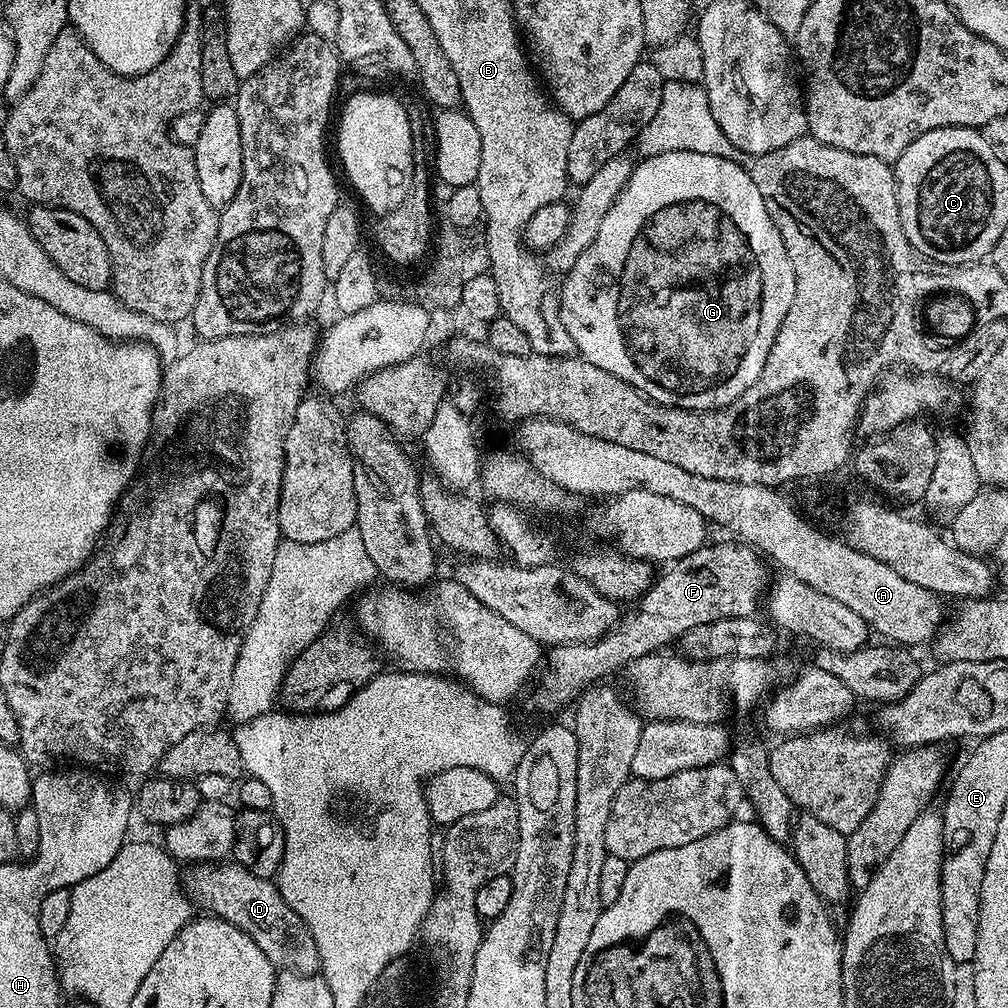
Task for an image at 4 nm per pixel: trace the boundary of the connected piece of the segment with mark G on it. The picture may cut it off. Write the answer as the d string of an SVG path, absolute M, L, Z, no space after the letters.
M667 152L657 156L645 156L632 169L629 180L623 190L618 194L606 216L602 218L602 224L598 229L597 237L590 246L586 247L581 257L574 262L572 268L567 269L564 285L560 288L560 300L558 299L558 320L564 323L564 332L572 339L572 344L577 348L583 360L594 366L602 366L602 370L610 370L614 378L622 378L630 386L634 386L643 396L656 404L665 404L671 408L689 408L691 412L710 412L714 408L721 408L730 402L737 400L746 389L754 386L758 374L762 374L762 366L766 366L766 354L770 354L770 346L774 346L774 338L778 334L778 326L782 326L782 318L786 318L786 310L790 310L790 302L794 302L794 270L790 266L790 258L786 254L786 246L782 242L782 234L774 226L770 214L766 214L766 202L762 202L762 194L758 194L758 186L754 186L754 178L749 169L738 166L734 161L726 158L718 158L714 154L694 154L693 152Z

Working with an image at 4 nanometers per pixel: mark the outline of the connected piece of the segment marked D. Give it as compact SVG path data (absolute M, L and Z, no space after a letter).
M235 862L198 864L187 869L182 883L193 905L204 907L205 913L238 926L238 930L254 938L254 946L266 954L272 967L281 972L317 975L322 965L318 946L302 918L282 898L272 880L258 878Z

